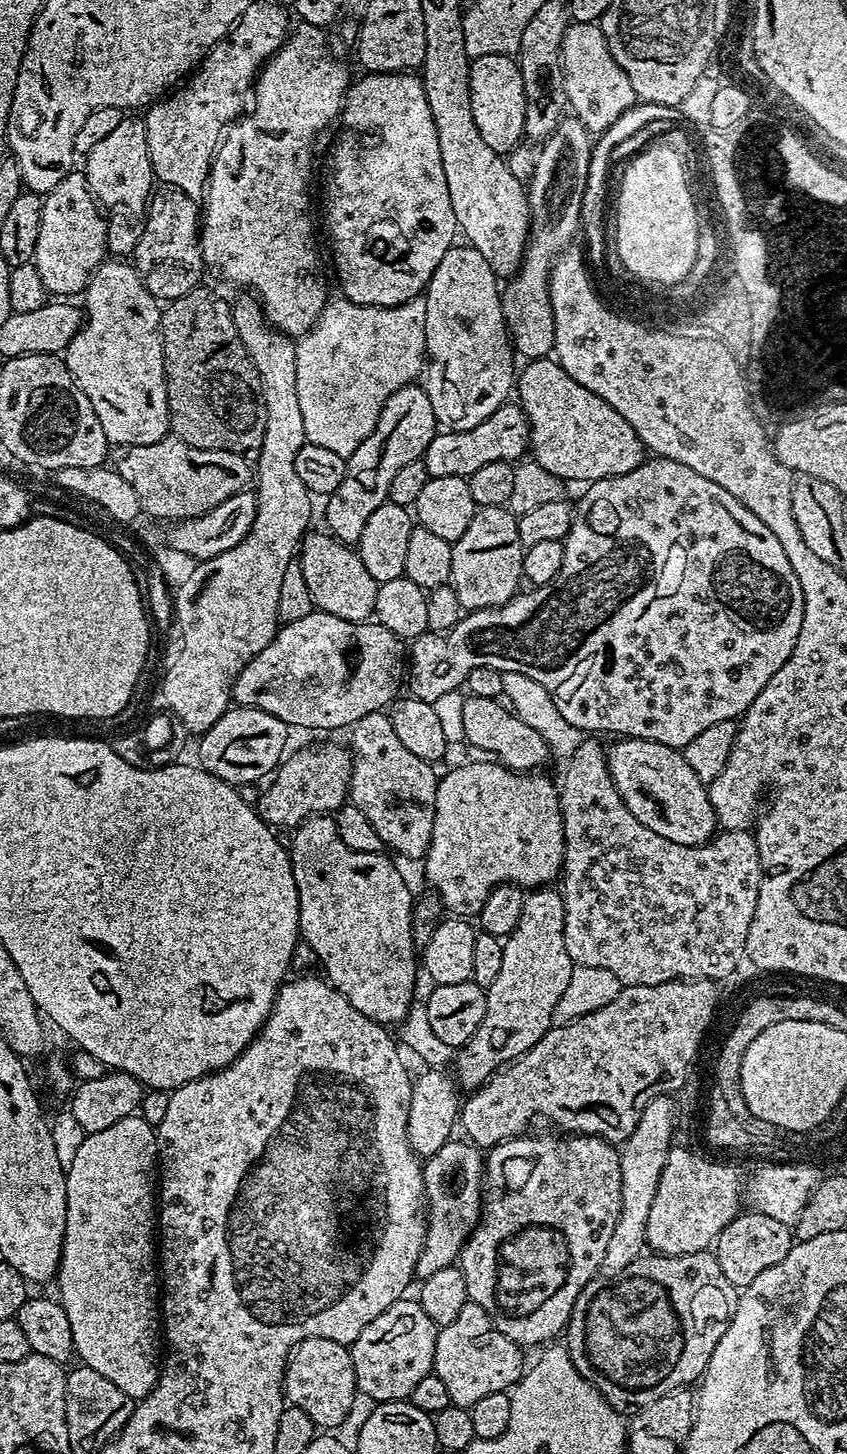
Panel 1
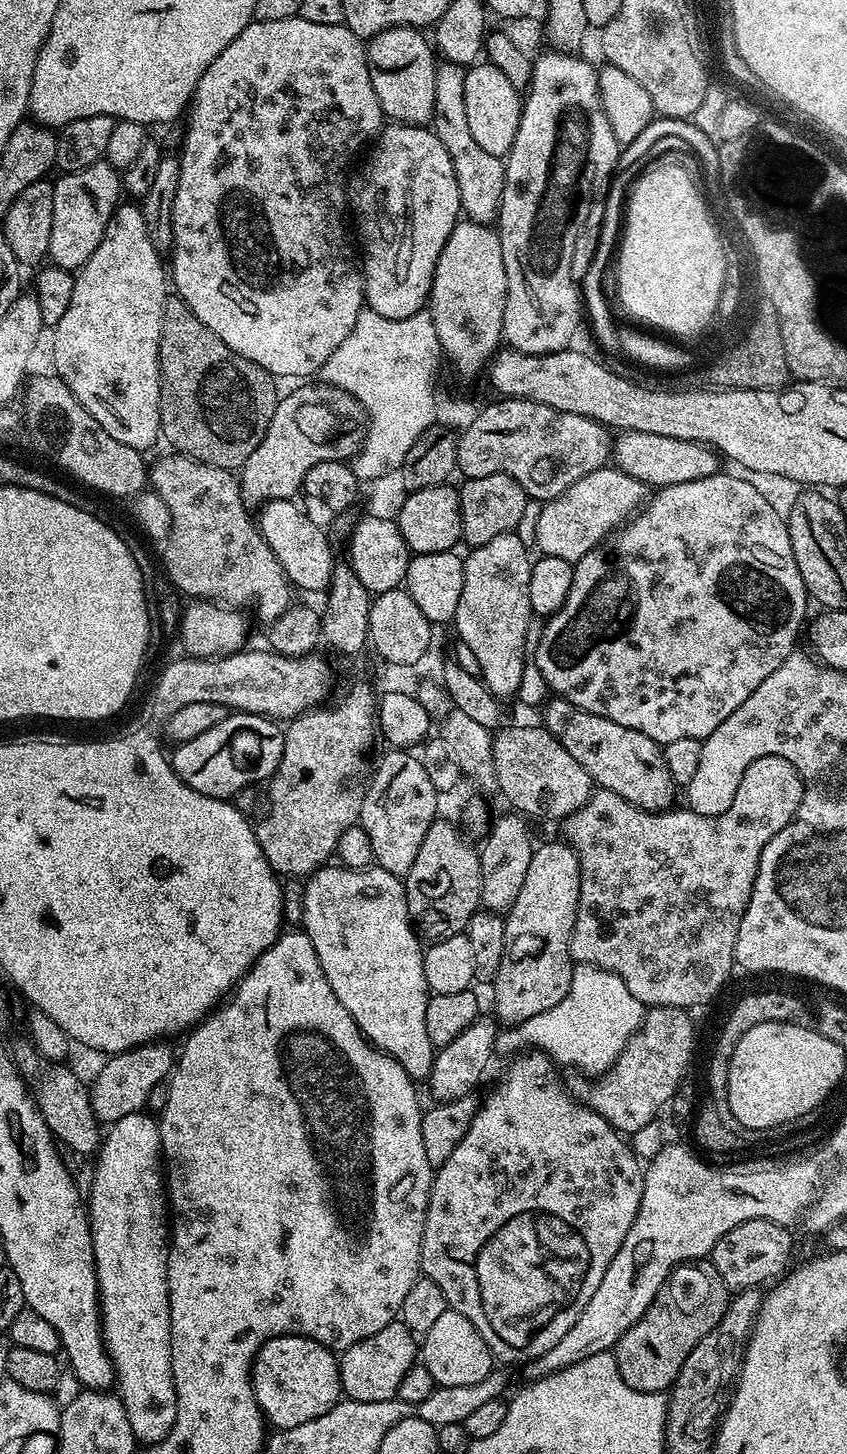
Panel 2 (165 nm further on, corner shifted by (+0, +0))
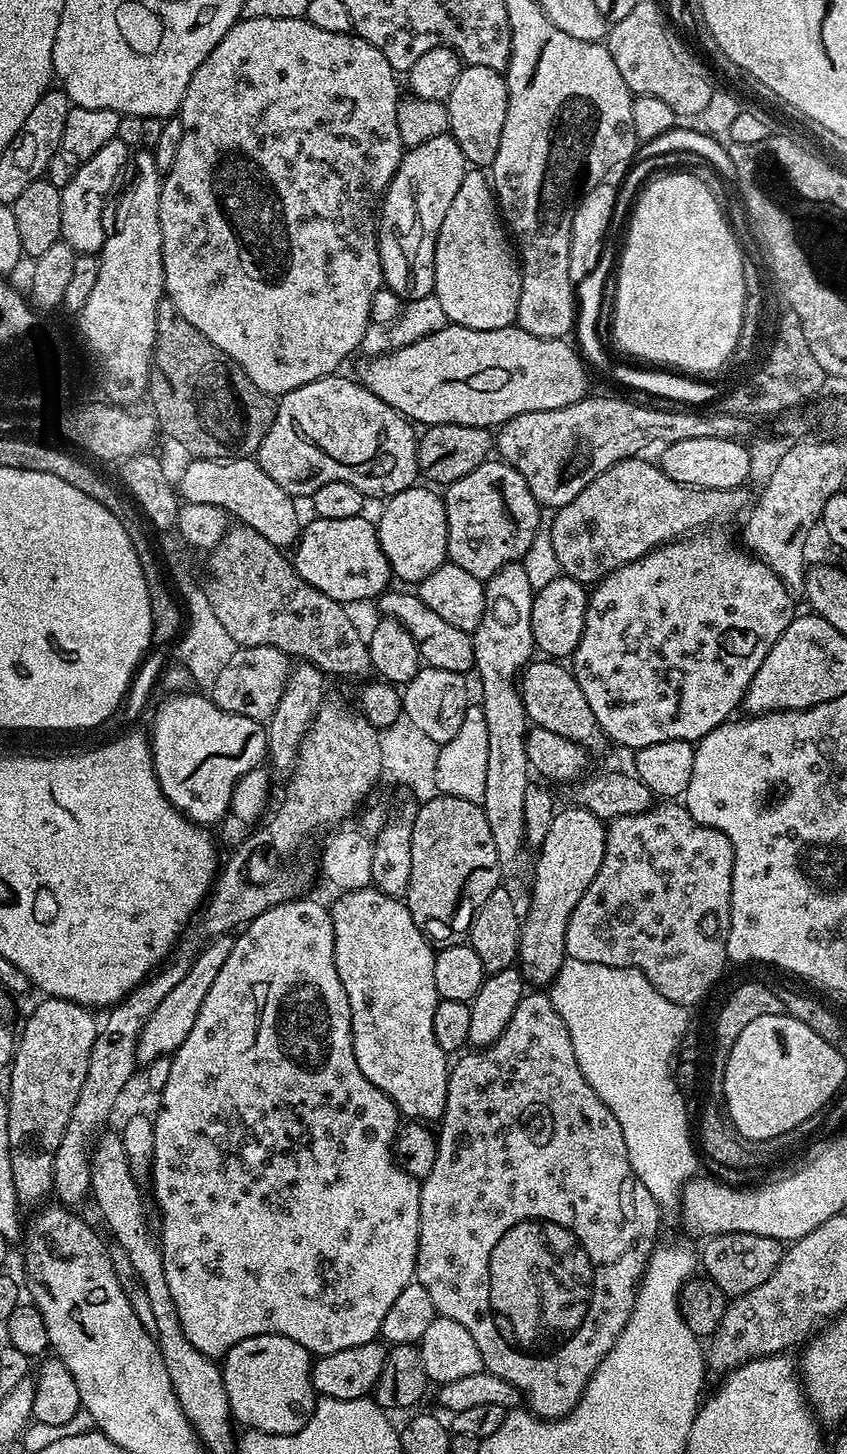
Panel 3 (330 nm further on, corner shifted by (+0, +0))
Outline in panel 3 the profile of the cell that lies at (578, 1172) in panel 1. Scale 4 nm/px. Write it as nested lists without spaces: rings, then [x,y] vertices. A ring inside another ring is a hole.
[[[532,990],[520,997],[518,1006],[514,1010],[514,1018],[510,1018],[510,1023],[506,1025],[506,1030],[494,1043],[487,1045],[483,1050],[465,1051],[459,1057],[461,1060],[457,1064],[455,1061],[451,1065],[448,1074],[446,1110],[438,1121],[438,1143],[436,1146],[436,1157],[434,1158],[434,1170],[420,1185],[420,1229],[418,1230],[418,1254],[416,1255],[416,1275],[414,1280],[415,1283],[426,1286],[426,1294],[430,1294],[430,1302],[434,1302],[439,1315],[446,1318],[454,1318],[454,1322],[458,1322],[462,1326],[466,1326],[466,1330],[470,1330],[474,1343],[478,1346],[478,1354],[482,1354],[482,1362],[487,1372],[494,1374],[498,1378],[504,1378],[506,1382],[510,1382],[515,1388],[519,1388],[526,1397],[526,1404],[532,1415],[539,1416],[545,1420],[558,1420],[561,1416],[566,1415],[567,1412],[574,1410],[574,1406],[582,1398],[582,1394],[586,1390],[594,1370],[598,1370],[602,1358],[606,1358],[606,1354],[612,1349],[614,1342],[622,1334],[630,1314],[636,1309],[636,1294],[643,1281],[644,1271],[648,1265],[648,1260],[658,1247],[658,1241],[661,1239],[659,1236],[662,1209],[659,1202],[654,1198],[654,1194],[650,1194],[650,1190],[646,1190],[642,1178],[638,1178],[638,1174],[634,1174],[634,1166],[630,1166],[630,1154],[626,1154],[626,1138],[622,1138],[622,1126],[618,1126],[618,1118],[614,1118],[614,1114],[610,1114],[606,1102],[602,1102],[602,1098],[598,1098],[598,1094],[590,1086],[590,1082],[586,1082],[586,1078],[578,1066],[578,1058],[574,1058],[574,1042],[570,1042],[570,1030],[566,1026],[566,1022],[562,1022],[562,1014],[558,1014],[558,1010],[552,1005],[551,995],[544,993],[543,996],[540,992],[543,991]]]

